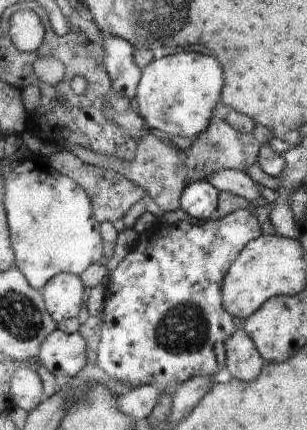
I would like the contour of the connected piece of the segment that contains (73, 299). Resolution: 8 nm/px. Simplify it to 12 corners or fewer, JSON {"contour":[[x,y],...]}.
{"contour":[[62,272],[42,288],[58,324],[77,318],[84,301],[80,276]]}

